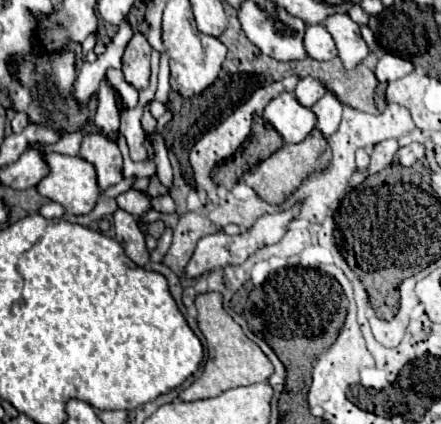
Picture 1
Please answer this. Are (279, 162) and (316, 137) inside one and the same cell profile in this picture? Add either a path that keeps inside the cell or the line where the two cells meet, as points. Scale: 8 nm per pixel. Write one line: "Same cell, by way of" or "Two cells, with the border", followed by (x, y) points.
Same cell, by way of (302, 153)

